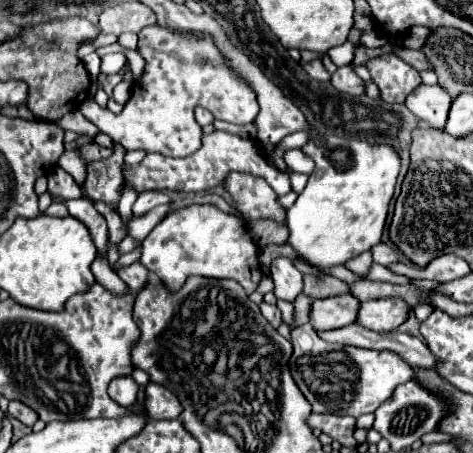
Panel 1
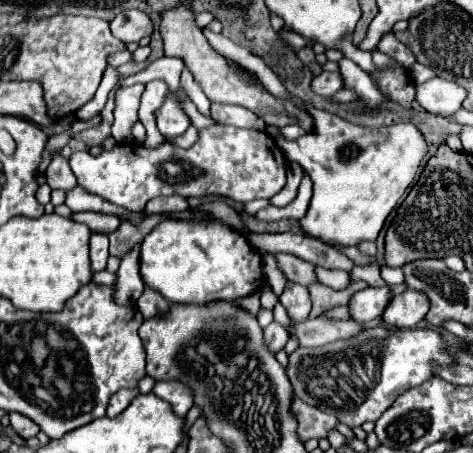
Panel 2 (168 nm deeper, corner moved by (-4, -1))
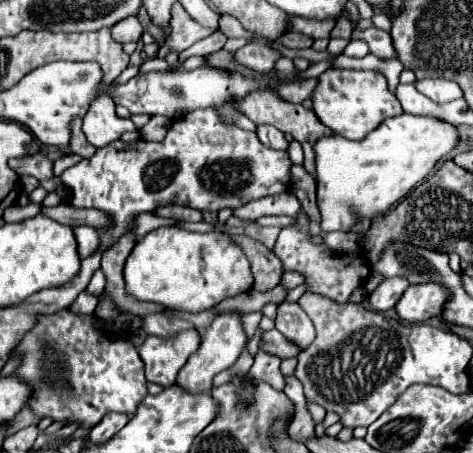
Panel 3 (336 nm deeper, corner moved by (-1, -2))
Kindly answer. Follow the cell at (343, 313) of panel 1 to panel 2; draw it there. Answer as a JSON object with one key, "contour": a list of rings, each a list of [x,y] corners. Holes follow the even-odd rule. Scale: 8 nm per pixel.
{"contour":[[[366,288],[356,292],[350,302],[348,302],[348,312],[350,318],[360,322],[360,324],[368,324],[380,318],[384,306],[390,300],[390,290],[388,288]]]}

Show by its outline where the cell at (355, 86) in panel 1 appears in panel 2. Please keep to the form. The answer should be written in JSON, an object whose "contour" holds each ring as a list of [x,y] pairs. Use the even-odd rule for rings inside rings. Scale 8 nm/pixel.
{"contour":[[[322,72],[312,80],[312,90],[322,96],[334,96],[344,88],[344,78],[338,72]]]}

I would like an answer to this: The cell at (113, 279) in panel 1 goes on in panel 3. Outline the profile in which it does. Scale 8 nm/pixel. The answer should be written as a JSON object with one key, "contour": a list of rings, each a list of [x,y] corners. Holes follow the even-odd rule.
{"contour":[[[79,225],[79,227],[73,227],[73,233],[75,233],[75,239],[77,239],[77,249],[79,249],[81,257],[91,255],[93,251],[97,251],[97,243],[99,243],[97,229]]]}

